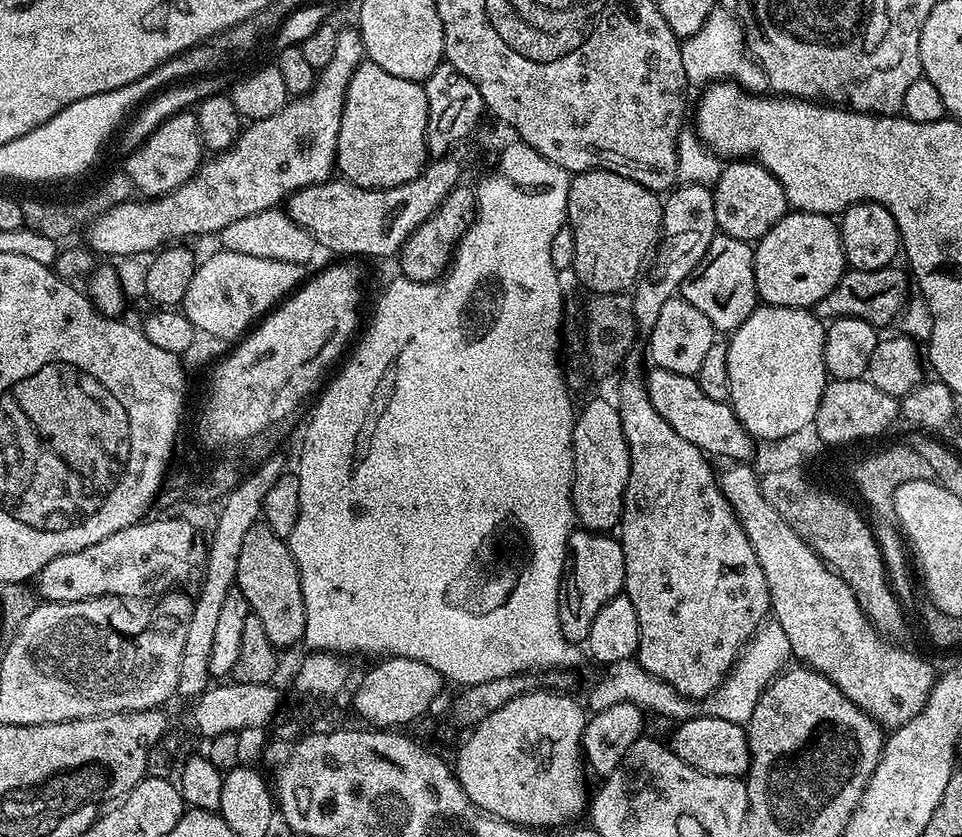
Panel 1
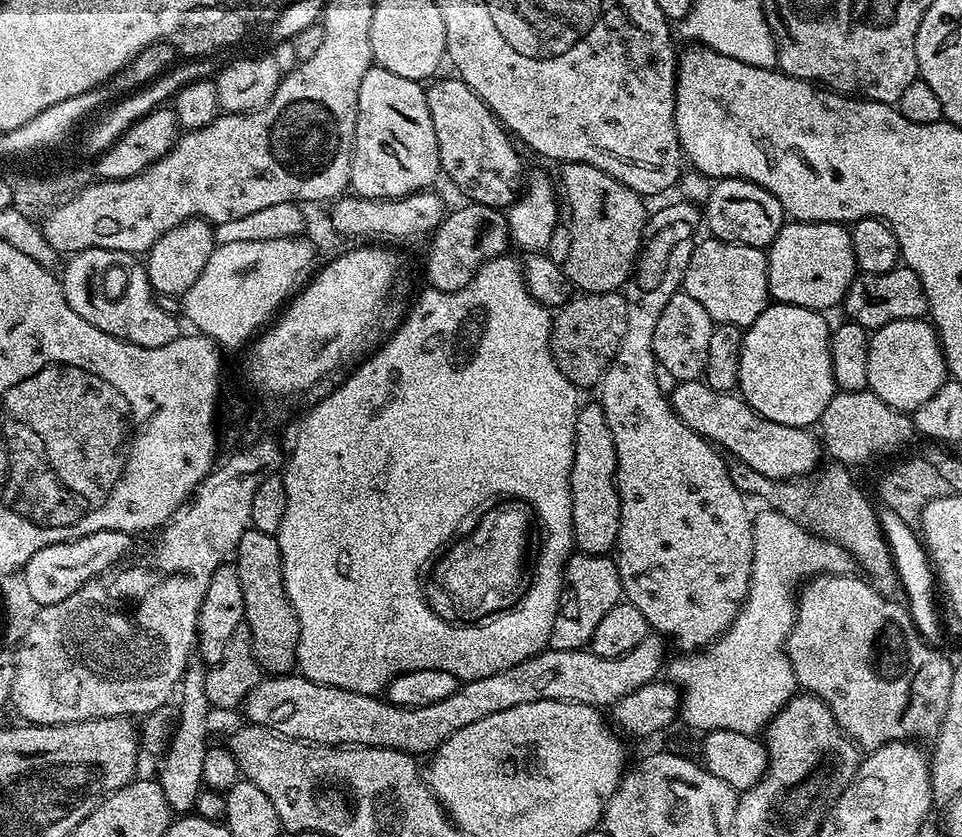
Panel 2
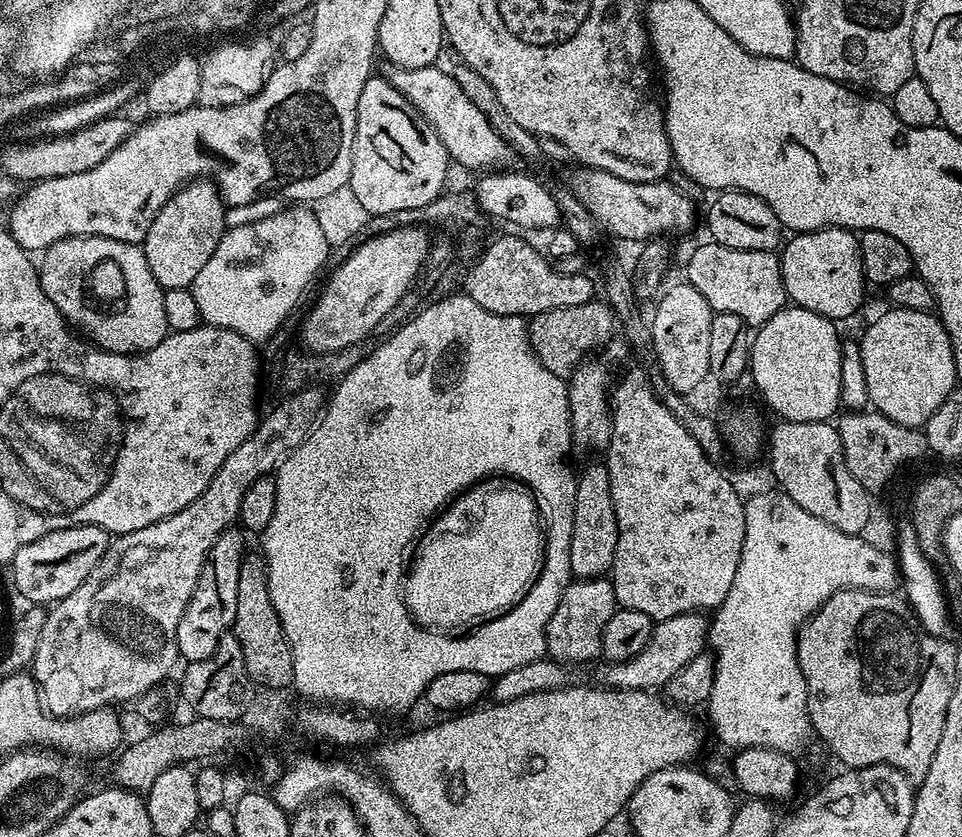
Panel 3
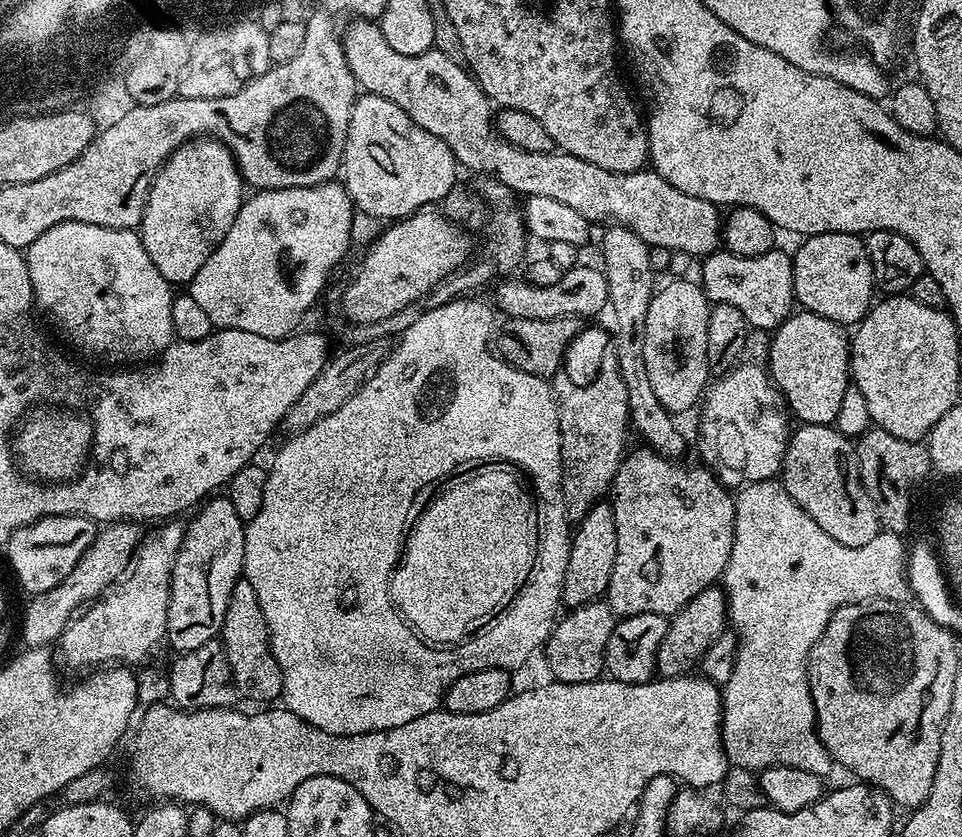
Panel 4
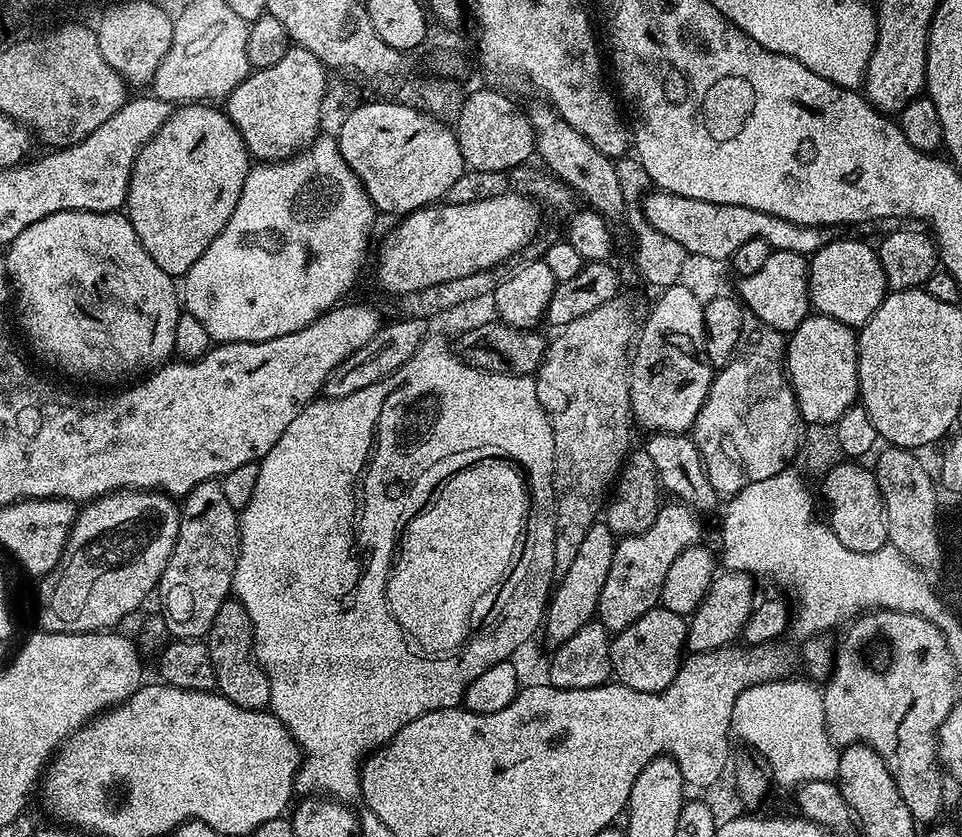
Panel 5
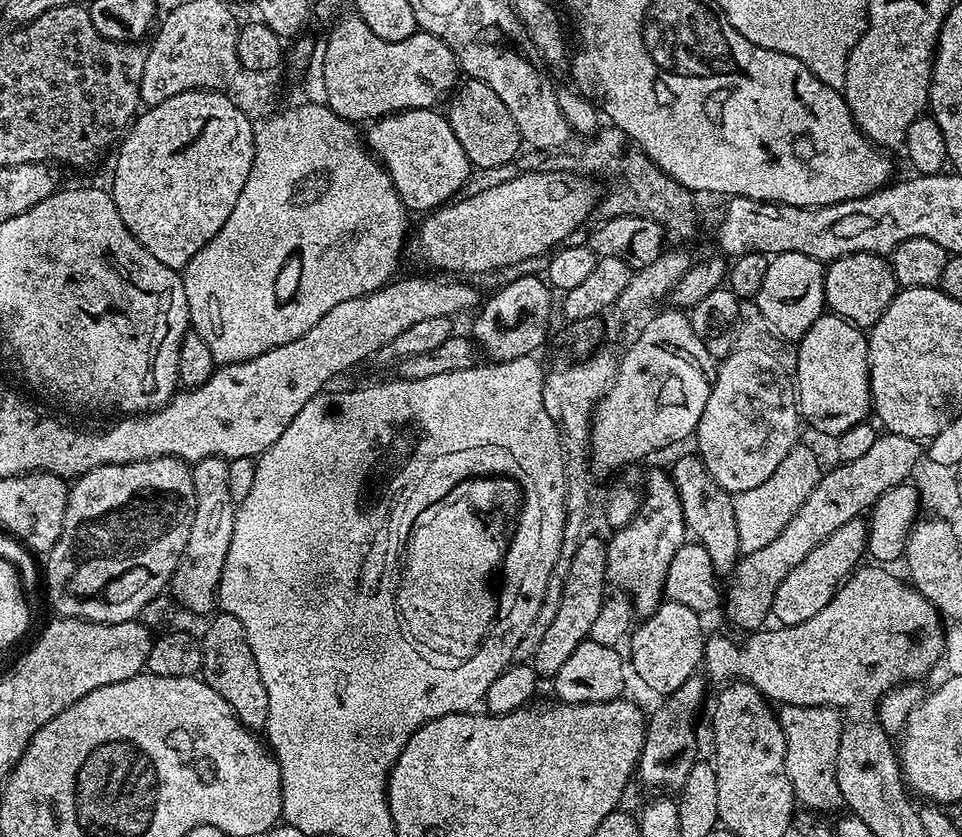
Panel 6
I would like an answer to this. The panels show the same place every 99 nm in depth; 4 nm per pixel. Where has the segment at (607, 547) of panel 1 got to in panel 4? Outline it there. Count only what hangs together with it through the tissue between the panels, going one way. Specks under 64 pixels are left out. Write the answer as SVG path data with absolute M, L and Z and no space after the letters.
M603 599L591 600L589 604L565 611L552 625L552 632L542 645L542 656L544 652L544 660L552 671L551 679L562 684L601 679L605 671L606 642L610 642L617 619Z

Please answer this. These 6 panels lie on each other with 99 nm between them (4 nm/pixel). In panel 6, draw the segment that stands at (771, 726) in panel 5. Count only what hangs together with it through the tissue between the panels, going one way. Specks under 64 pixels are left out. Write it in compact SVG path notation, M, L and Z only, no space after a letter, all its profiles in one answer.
M785 704L779 709L780 725L786 738L786 750L788 751L788 777L792 783L792 795L800 800L805 809L824 810L820 808L832 808L841 803L840 791L836 785L836 763L838 762L838 750L840 749L840 729L842 716L835 708L803 708L793 704Z

